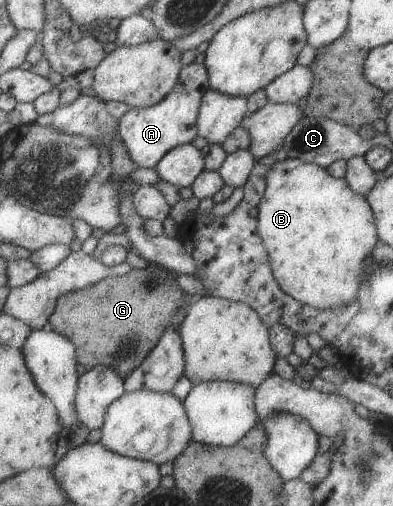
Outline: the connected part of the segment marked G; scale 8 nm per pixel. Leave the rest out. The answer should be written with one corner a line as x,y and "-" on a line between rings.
148,264
146,268
134,268
128,275
107,277
80,291
61,296
47,328
64,334
77,345
77,361
87,370
102,364
116,370
123,378
127,378
150,355
166,328
174,325
174,313
178,313
178,306
188,306
193,300
192,296
186,295
180,291
180,288
177,274
170,270
166,271
162,266

